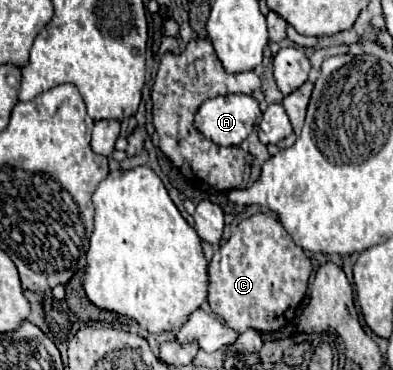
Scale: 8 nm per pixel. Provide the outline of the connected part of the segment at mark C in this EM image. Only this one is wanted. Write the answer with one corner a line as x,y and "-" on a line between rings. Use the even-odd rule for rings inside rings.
259,212
239,222
227,244
211,258
209,272
209,306
229,328
277,332
293,320
295,308
307,292
311,262
275,216

